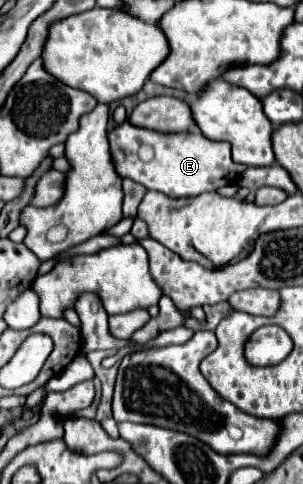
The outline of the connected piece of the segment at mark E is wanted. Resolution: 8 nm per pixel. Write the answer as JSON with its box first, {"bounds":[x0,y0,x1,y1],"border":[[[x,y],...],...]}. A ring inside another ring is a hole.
{"bounds":[108,124,246,198],"border":[[[120,124],[116,130],[108,134],[110,140],[110,154],[116,172],[122,178],[132,178],[134,182],[146,186],[148,190],[162,192],[170,198],[188,198],[198,196],[202,192],[216,190],[226,184],[234,184],[238,176],[246,170],[244,164],[236,164],[230,156],[230,144],[226,142],[214,142],[202,136],[198,130],[186,132],[186,134],[174,134],[174,136],[162,136],[160,132],[150,132],[144,128],[134,128],[128,124]],[[140,146],[150,146],[154,156],[144,162],[138,156]]]}

